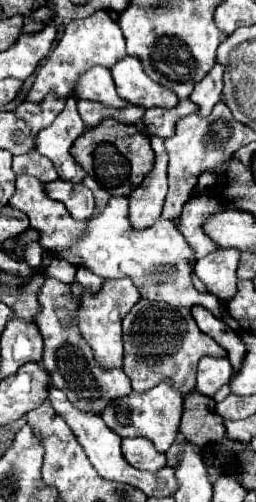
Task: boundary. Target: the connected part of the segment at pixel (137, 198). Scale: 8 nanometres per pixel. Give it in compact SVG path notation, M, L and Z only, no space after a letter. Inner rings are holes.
M150 138L152 148L156 152L156 164L154 170L146 176L142 186L138 186L130 194L130 224L136 230L150 228L162 212L162 204L166 198L166 164L168 164L168 154L164 150L164 140L162 138Z

